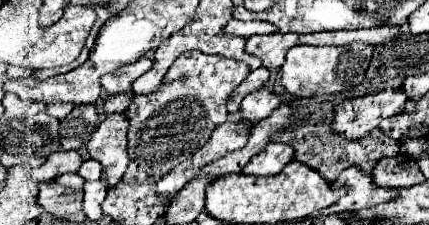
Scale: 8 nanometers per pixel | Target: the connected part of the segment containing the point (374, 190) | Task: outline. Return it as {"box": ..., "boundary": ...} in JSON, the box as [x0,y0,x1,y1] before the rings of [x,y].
{"box":[332,167,398,209],"boundary":[[[358,167],[344,169],[340,177],[332,183],[334,187],[346,185],[354,193],[354,209],[364,209],[364,207],[374,207],[378,203],[386,203],[398,195],[398,189],[382,189],[380,185],[374,185],[370,173],[362,173]]]}

